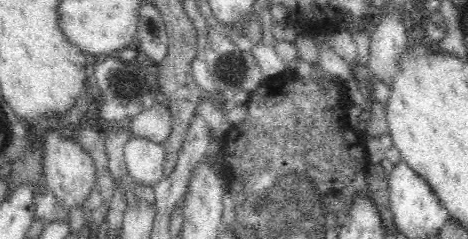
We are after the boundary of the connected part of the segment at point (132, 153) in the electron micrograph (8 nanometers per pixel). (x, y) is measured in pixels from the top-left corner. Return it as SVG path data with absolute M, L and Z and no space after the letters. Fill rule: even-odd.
M134 134L130 135L127 141L124 159L132 182L151 187L164 180L163 167L166 164L166 156L161 144Z

